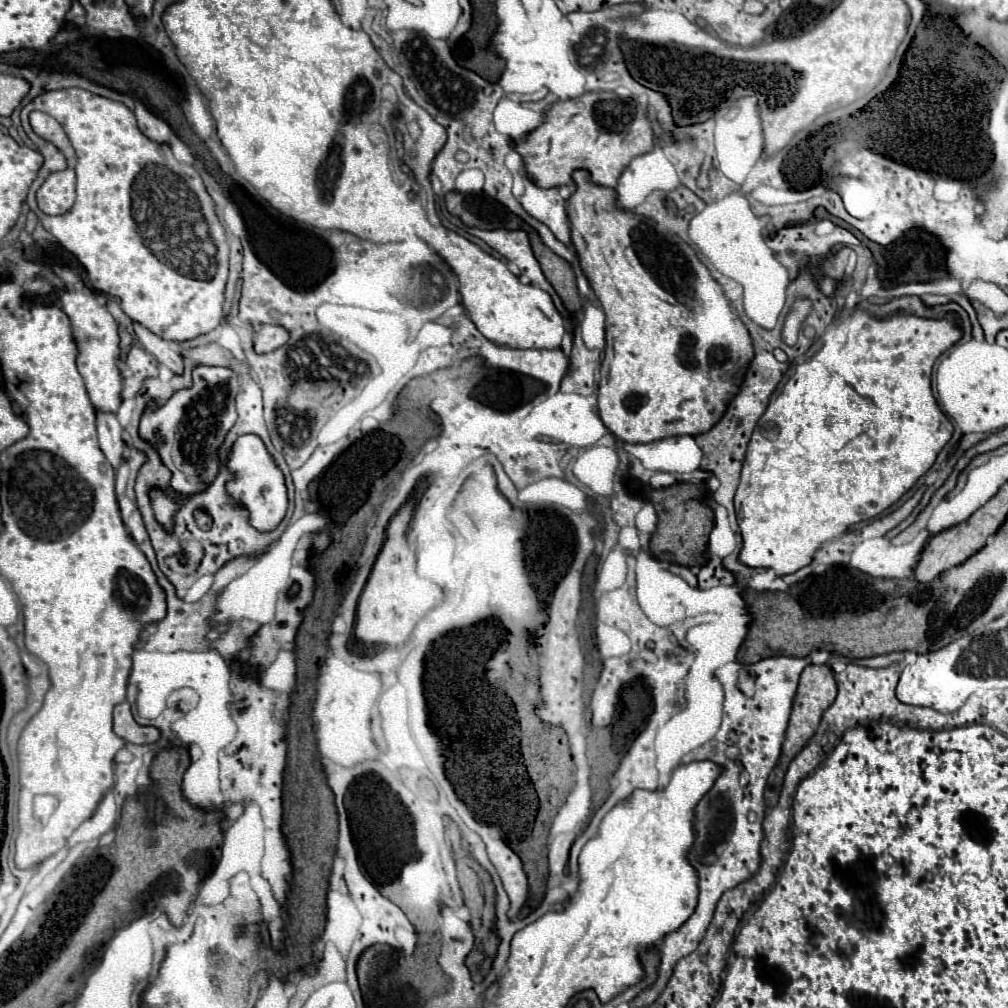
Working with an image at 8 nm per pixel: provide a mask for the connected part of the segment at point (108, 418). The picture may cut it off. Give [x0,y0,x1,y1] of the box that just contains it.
[96,412,124,468]

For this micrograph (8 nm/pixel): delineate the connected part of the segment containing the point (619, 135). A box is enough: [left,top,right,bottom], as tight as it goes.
[514,92,654,188]

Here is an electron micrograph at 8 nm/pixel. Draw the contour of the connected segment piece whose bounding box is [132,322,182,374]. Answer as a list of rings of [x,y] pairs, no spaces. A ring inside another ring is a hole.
[[[132,322],[132,326],[134,326],[134,334],[136,334],[138,342],[142,344],[142,348],[146,352],[150,352],[160,364],[168,366],[174,374],[180,374],[182,372],[182,358],[180,358],[178,348],[172,342],[156,336],[154,332],[150,332],[148,328],[144,328],[138,322]]]

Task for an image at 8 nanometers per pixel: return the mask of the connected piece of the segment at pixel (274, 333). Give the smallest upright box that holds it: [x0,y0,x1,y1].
[254,324,288,354]

